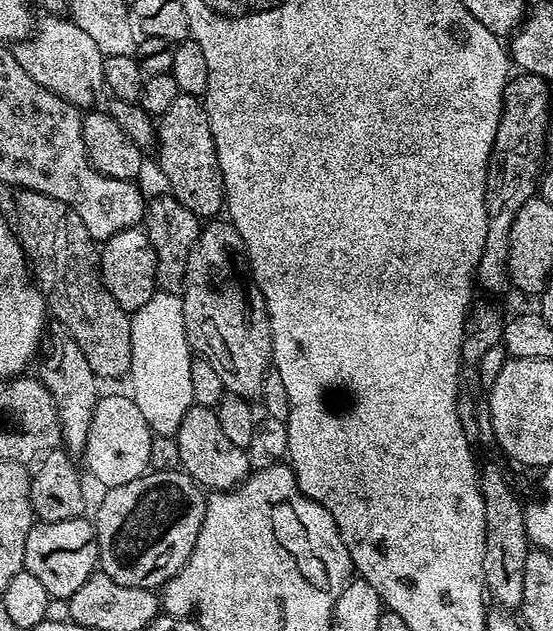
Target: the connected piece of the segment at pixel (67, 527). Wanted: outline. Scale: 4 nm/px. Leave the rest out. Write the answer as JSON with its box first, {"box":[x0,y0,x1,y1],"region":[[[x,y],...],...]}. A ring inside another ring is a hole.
{"box":[23,516,99,600],"region":[[[80,516],[69,520],[57,520],[56,522],[32,521],[29,528],[29,536],[25,536],[25,554],[23,556],[23,569],[28,570],[32,576],[41,580],[48,598],[65,598],[70,600],[73,592],[89,580],[89,576],[96,573],[99,565],[99,549],[95,539],[95,527],[86,517]]]}

